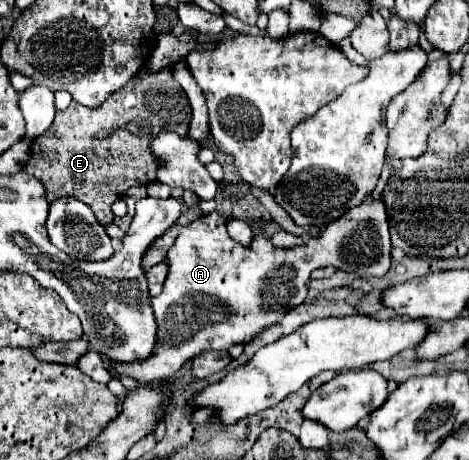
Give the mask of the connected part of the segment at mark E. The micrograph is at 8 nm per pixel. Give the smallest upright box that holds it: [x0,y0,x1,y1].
[22,67,190,227]

